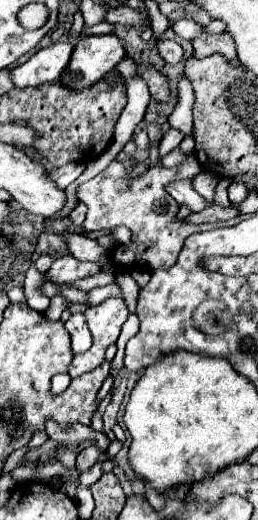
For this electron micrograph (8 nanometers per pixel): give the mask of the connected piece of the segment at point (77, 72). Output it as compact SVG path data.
M90 35L82 37L68 61L66 71L56 81L74 91L92 87L106 77L126 55L122 41L116 35Z

